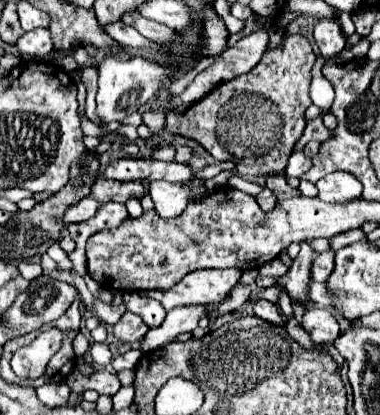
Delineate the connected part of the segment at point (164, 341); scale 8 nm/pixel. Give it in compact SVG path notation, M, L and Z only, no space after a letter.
M198 305L176 307L176 309L168 311L164 323L156 329L150 329L144 335L140 351L150 353L150 351L156 351L156 349L164 349L172 341L176 341L176 337L180 333L188 333L188 331L196 329L202 315L204 315L204 307L198 307Z

